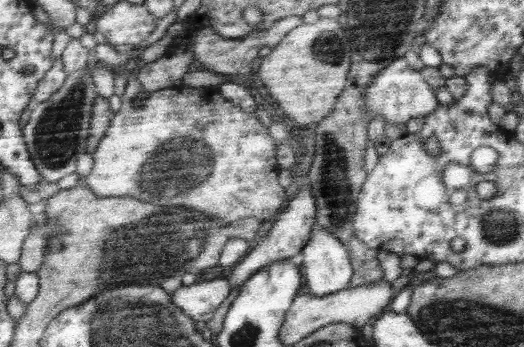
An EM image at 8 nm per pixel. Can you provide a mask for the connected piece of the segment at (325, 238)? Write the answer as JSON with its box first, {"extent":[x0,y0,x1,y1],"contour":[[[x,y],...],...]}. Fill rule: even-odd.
{"extent":[302,226,354,297],"contour":[[[313,226],[311,239],[303,249],[302,254],[306,291],[311,295],[322,297],[349,288],[354,275],[351,255],[331,232],[327,232],[323,227]]]}

